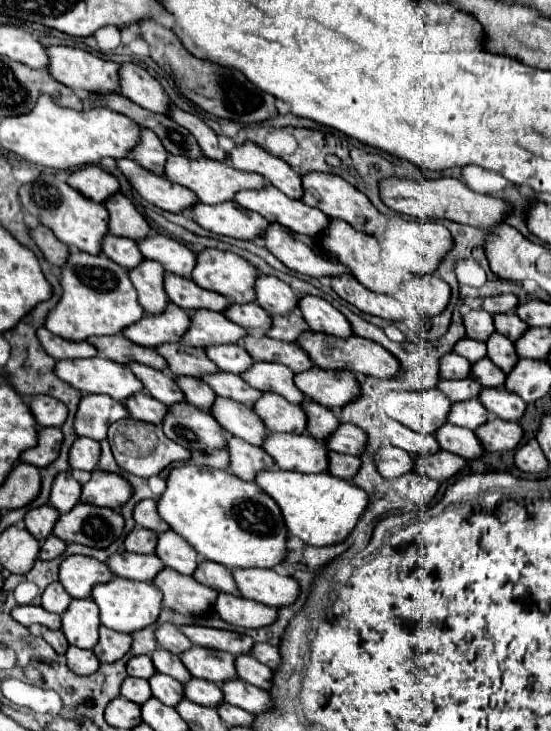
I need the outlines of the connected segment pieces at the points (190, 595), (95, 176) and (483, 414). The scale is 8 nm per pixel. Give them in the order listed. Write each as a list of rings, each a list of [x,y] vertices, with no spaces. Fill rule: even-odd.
[[[163,569],[153,583],[163,593],[163,607],[187,617],[199,617],[213,609],[217,593],[197,583],[193,577],[183,577],[173,569]]]
[[[87,165],[83,169],[77,169],[71,173],[67,181],[73,189],[79,189],[87,199],[95,203],[105,203],[107,197],[115,195],[119,191],[119,181],[111,173],[103,171],[97,165]]]
[[[461,401],[459,405],[453,403],[449,413],[449,423],[467,429],[477,429],[487,421],[489,421],[489,413],[487,409],[483,409],[479,401]]]

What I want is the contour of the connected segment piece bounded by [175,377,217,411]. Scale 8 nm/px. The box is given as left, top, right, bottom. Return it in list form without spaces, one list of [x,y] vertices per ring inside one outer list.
[[[177,377],[177,385],[183,389],[187,401],[203,411],[211,411],[217,395],[205,381],[195,381],[193,377]]]

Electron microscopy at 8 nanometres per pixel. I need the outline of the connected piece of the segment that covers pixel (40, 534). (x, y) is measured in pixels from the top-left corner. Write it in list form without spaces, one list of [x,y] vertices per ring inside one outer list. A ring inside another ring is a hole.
[[[43,505],[43,507],[37,507],[37,509],[31,509],[27,515],[25,515],[25,527],[27,531],[39,541],[43,543],[51,533],[53,533],[53,527],[59,519],[59,513],[55,507],[49,507],[49,505]]]

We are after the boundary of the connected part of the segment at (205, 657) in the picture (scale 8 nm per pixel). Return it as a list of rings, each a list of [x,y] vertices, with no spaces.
[[[191,647],[181,657],[181,661],[193,677],[207,679],[211,683],[227,683],[237,679],[235,657],[227,653],[219,653],[219,651],[203,649],[203,647]]]

